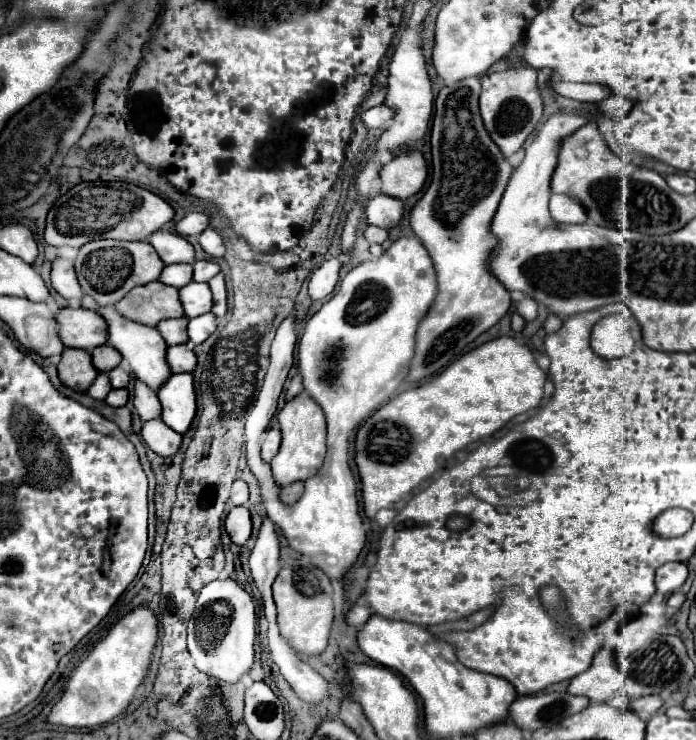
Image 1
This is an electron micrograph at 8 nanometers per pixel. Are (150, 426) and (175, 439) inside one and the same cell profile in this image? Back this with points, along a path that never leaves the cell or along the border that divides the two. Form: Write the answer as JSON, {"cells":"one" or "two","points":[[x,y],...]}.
{"cells":"one","points":[[163,431]]}

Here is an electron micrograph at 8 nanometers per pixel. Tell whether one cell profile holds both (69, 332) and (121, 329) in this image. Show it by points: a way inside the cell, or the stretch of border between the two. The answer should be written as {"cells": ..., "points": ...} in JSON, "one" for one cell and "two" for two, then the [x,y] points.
{"cells":"two","points":[[81,305],[85,309],[93,310],[97,313],[100,313],[105,318],[106,324],[108,325],[107,344]]}

